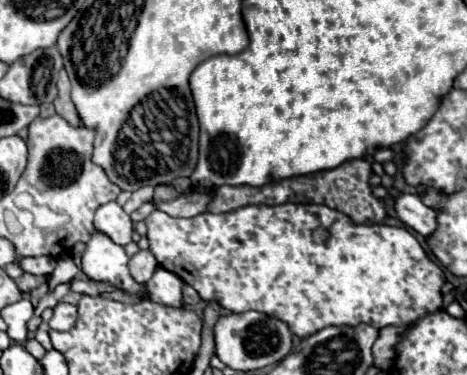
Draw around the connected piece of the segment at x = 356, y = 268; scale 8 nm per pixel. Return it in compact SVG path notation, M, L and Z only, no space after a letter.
M256 204L256 206L244 206L236 208L232 212L222 212L222 214L198 214L192 218L172 218L160 210L154 210L146 220L148 226L148 250L154 254L158 264L174 274L178 274L186 284L194 286L200 294L202 300L218 300L226 310L230 312L248 312L248 310L258 310L268 316L274 316L282 322L288 324L290 332L306 338L316 334L322 328L328 326L356 326L356 324L370 324L374 328L384 328L384 326L406 326L418 320L420 316L428 312L436 312L442 308L442 284L444 284L444 272L426 256L424 248L418 244L418 240L406 230L398 226L386 226L386 224L354 224L350 222L348 216L342 212L328 208L324 204L280 204L280 206L268 206L268 204Z

